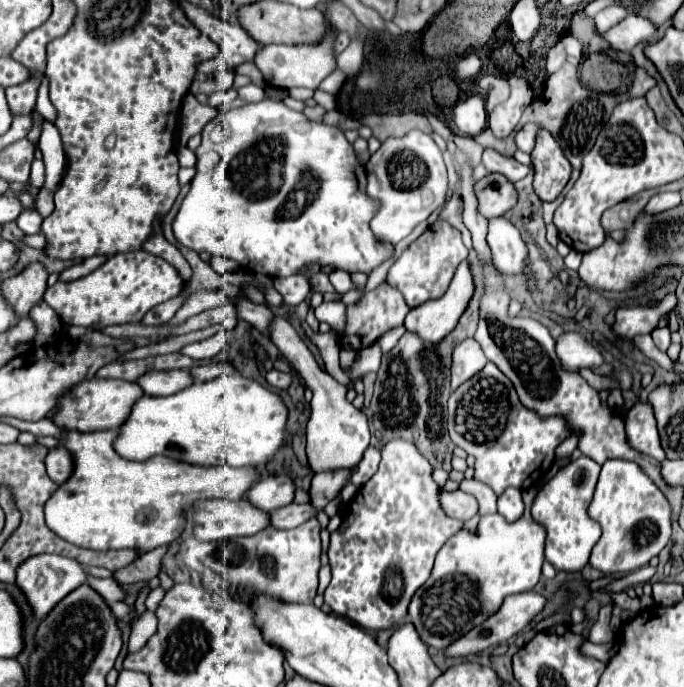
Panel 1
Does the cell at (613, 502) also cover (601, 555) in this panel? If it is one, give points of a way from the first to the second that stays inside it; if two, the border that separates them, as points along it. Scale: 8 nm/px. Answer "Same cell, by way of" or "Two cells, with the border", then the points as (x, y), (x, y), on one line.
Same cell, by way of (610, 535), (600, 548)

